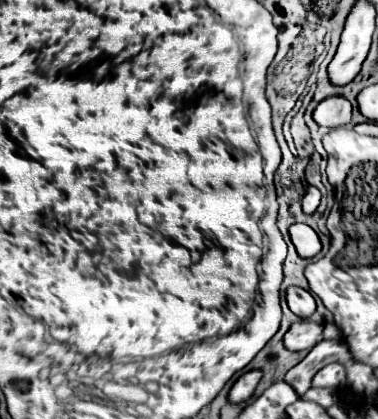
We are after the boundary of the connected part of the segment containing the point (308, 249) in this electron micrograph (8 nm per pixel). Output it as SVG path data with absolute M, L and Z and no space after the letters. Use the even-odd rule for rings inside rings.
M296 223L290 227L290 239L302 259L310 259L322 249L316 231L304 223Z

